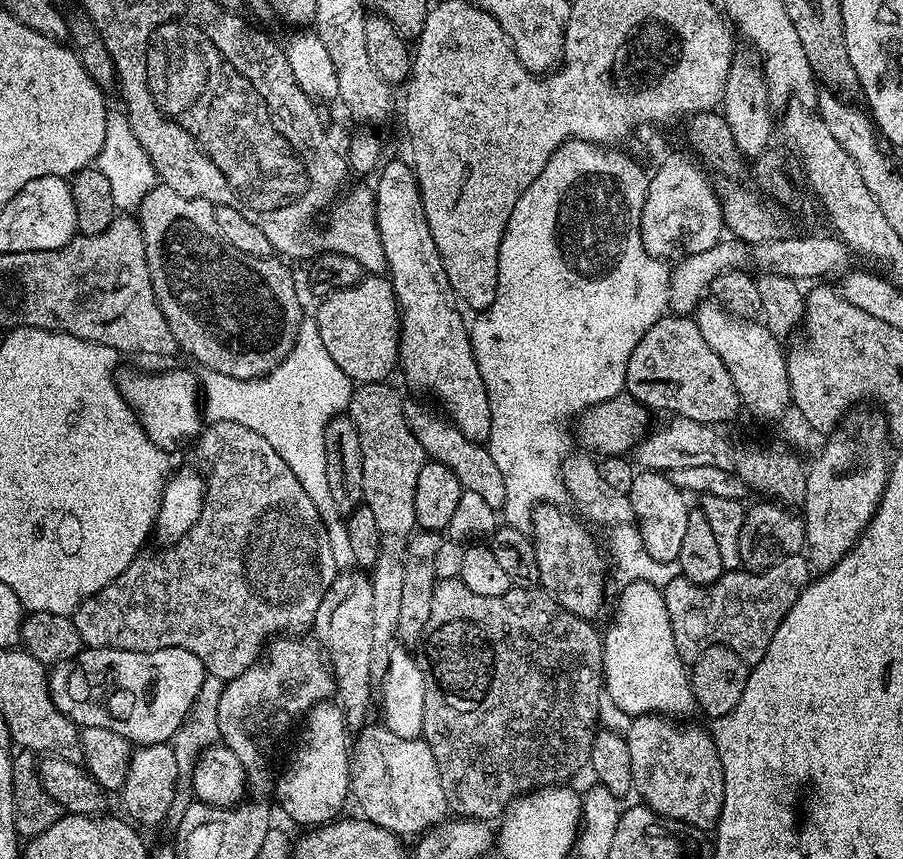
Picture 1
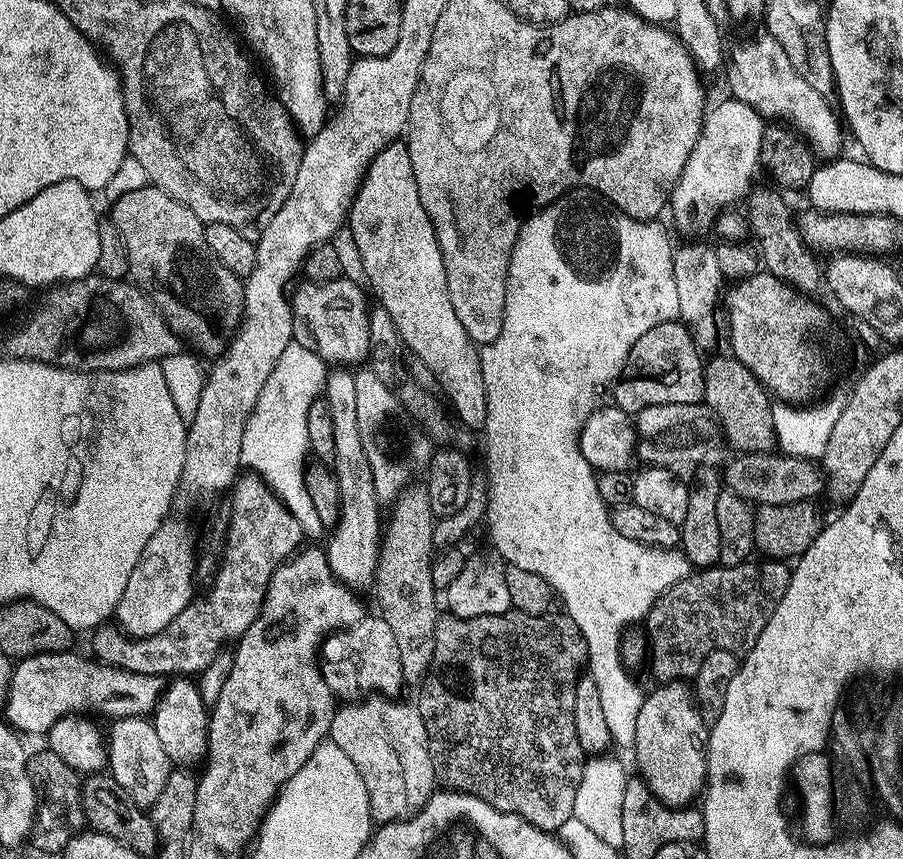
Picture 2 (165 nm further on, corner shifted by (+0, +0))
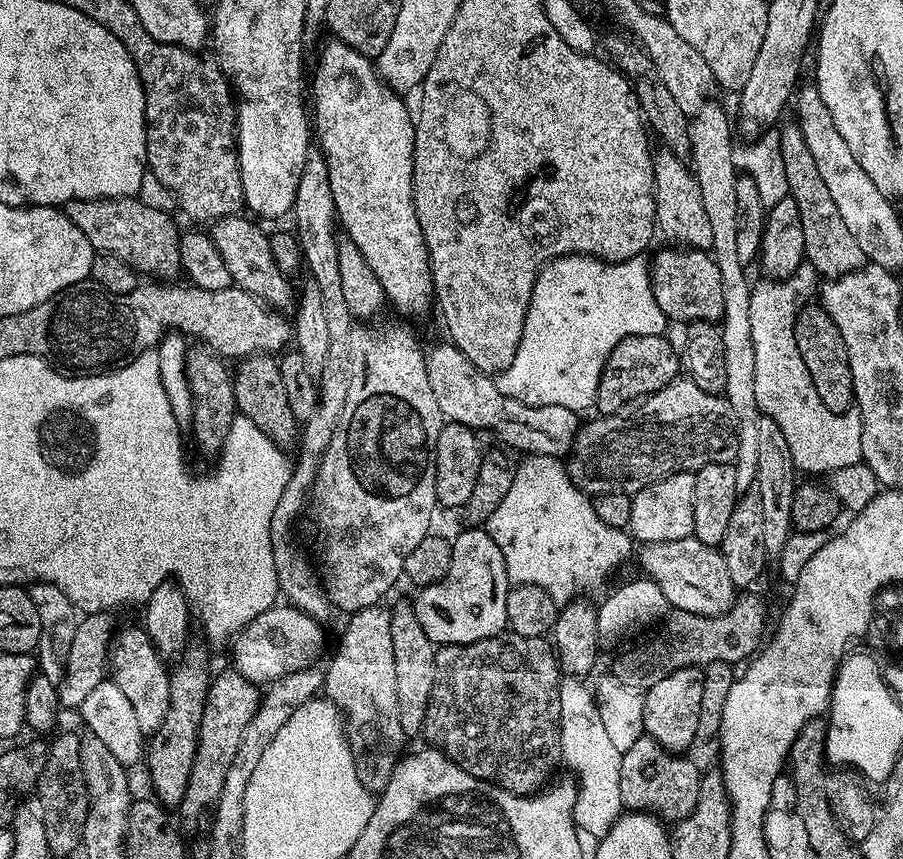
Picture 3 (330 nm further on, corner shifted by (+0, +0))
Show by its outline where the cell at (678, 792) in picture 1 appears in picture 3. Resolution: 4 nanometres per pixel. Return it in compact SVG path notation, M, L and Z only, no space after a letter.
M699 667L674 670L644 693L644 735L654 738L654 742L658 742L668 752L684 754L689 751L687 748L691 744L697 743L698 709L702 707L703 677L703 671Z

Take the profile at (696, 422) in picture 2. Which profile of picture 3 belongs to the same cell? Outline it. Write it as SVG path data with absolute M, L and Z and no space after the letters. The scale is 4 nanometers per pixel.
M677 378L668 384L662 390L658 390L649 396L641 396L639 400L632 400L628 404L623 404L620 409L614 414L603 418L595 418L589 422L581 423L580 428L576 431L576 437L572 443L572 450L566 460L568 477L577 484L583 492L591 494L593 497L601 496L602 494L610 494L611 492L627 492L635 494L641 492L648 484L653 484L655 480L660 480L663 476L669 476L675 472L691 472L695 473L696 469L702 466L710 466L711 464L731 464L735 461L738 454L739 442L739 422L735 417L734 409L730 406L724 394L707 392L702 390L702 386L698 386L692 380L687 378Z

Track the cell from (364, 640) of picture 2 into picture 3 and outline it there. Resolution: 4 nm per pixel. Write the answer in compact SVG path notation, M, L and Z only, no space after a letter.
M273 606L257 612L249 624L231 637L235 671L242 673L251 684L267 686L272 681L313 667L324 652L324 632L321 621L291 606Z

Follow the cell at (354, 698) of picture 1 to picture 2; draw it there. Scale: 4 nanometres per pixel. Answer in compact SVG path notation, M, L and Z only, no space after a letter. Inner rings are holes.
M336 366L327 373L322 399L330 410L333 426L334 454L330 461L340 495L340 520L331 533L332 541L326 544L328 565L336 579L353 590L361 590L375 573L382 532L382 514L378 512L378 497L374 478L362 450L362 434L358 434L358 410L355 405L354 375L347 367ZM380 520L380 521L379 521Z

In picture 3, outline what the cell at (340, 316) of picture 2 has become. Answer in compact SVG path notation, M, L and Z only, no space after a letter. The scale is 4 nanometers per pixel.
M244 214L223 216L221 220L211 221L210 235L218 254L222 254L222 262L226 262L226 270L230 270L230 278L235 287L254 294L270 308L291 309L294 304L293 281L284 276L282 270L278 270L269 233L264 233L259 226L261 227L255 219Z

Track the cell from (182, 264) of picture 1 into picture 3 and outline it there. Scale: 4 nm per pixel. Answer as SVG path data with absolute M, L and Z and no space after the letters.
M110 196L102 200L72 200L63 205L62 211L68 215L70 222L86 234L96 252L113 252L122 262L126 262L137 273L153 272L156 276L172 276L181 271L180 238L178 228L172 225L172 216L162 210L146 206L139 198L131 196Z

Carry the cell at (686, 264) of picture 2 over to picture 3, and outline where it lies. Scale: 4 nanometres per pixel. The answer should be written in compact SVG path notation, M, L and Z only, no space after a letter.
M660 150L653 155L654 170L654 202L656 203L656 227L659 235L665 236L665 241L681 248L711 249L713 231L710 230L709 219L706 218L705 207L702 204L702 192L696 181L693 169L685 161L679 160L667 150Z

